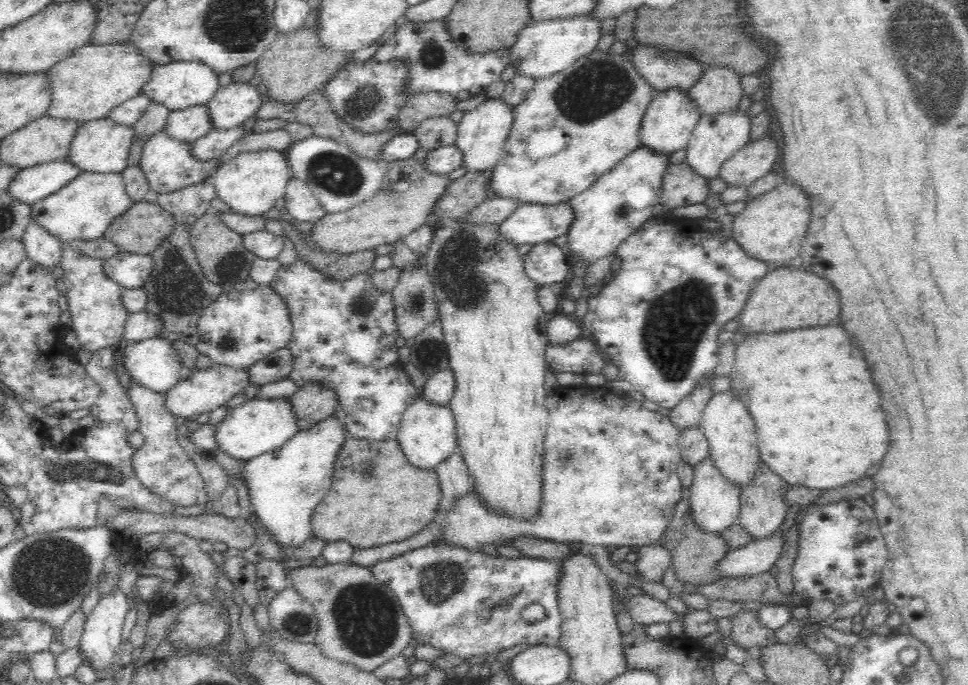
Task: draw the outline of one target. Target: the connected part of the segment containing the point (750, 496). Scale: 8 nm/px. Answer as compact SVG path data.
M760 463L752 482L741 490L741 511L737 523L750 534L750 537L753 538L752 542L766 540L766 538L774 536L783 524L789 506L784 503L782 492L786 492L788 486L789 484L770 469L766 463Z

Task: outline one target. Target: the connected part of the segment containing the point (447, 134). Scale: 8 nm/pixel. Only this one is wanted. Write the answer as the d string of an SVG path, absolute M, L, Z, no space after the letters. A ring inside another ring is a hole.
M436 116L426 118L420 125L412 130L412 135L418 141L418 148L432 150L441 146L454 145L457 125L449 116Z

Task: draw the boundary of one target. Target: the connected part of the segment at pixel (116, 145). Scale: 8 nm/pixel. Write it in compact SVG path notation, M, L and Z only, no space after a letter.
M108 117L86 122L74 134L66 159L78 167L82 173L121 173L126 167L126 158L128 158L130 144L133 142L132 130L133 128L130 126L124 127L115 124Z

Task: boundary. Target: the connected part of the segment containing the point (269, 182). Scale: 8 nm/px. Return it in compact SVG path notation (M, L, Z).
M261 150L243 152L217 168L211 177L215 194L223 200L230 212L246 216L268 214L279 198L284 198L288 182L293 178L286 152Z

